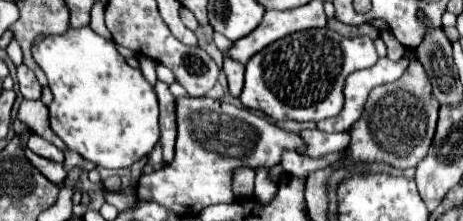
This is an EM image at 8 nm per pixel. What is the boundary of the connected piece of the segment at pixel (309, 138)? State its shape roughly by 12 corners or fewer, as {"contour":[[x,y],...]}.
{"contour":[[305,129],[299,137],[303,157],[319,159],[345,151],[349,133]]}

